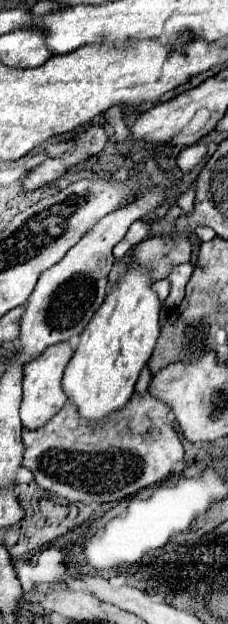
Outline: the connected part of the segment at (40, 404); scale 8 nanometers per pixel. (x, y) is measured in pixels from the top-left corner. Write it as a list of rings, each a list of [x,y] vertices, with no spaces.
[[[55,343],[55,345],[47,347],[37,359],[23,365],[23,398],[19,415],[25,429],[39,429],[65,405],[67,397],[61,389],[61,377],[63,377],[63,371],[67,367],[67,361],[71,359],[71,353],[73,351],[71,351],[69,343]]]

